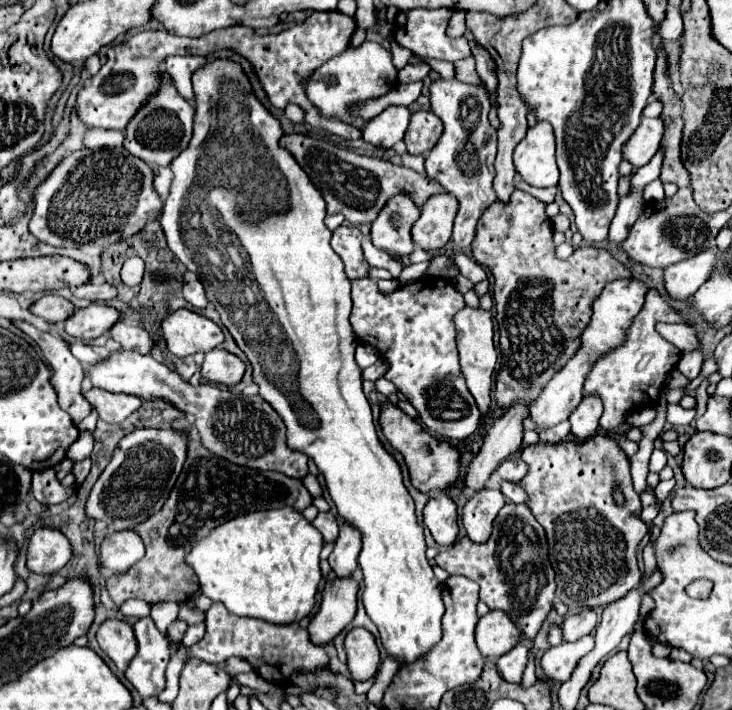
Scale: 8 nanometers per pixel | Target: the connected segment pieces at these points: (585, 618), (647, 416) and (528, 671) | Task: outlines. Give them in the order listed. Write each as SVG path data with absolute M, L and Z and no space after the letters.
M592 609L576 613L576 615L568 615L562 623L564 641L576 641L576 639L592 633L594 627L596 627L596 613Z
M644 407L644 409L640 409L640 411L634 411L634 413L630 413L628 417L626 417L626 423L630 425L630 427L644 427L644 425L648 425L648 423L652 423L654 419L656 419L656 409L654 407Z
M529 654L528 664L525 668L522 677L522 686L524 688L532 686L537 681L537 677L535 674L535 664L534 664L534 656L533 654Z

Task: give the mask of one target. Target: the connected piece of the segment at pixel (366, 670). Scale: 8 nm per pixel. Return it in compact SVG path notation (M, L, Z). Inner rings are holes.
M350 629L344 639L344 649L348 653L348 669L354 681L366 681L376 675L380 651L374 641L374 635L368 629Z

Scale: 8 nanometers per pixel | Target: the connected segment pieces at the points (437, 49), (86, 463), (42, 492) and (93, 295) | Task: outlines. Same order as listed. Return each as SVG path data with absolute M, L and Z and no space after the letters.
M410 9L410 11L400 11L394 21L394 39L408 47L414 55L426 55L434 59L444 59L444 61L455 62L460 59L458 55L470 55L470 45L466 37L460 39L450 39L446 37L446 25L452 17L452 11L448 9Z
M84 459L84 461L74 461L74 465L72 465L72 475L76 477L76 485L82 485L84 483L84 479L88 477L88 473L90 473L90 467L92 467L92 461L90 459Z
M46 469L46 471L36 471L34 473L32 495L38 503L48 507L48 505L56 505L56 503L66 501L72 495L72 489L66 489L66 487L60 485L54 469Z
M106 281L104 283L88 283L80 289L76 289L74 295L88 299L88 301L108 301L108 299L116 297L116 287Z

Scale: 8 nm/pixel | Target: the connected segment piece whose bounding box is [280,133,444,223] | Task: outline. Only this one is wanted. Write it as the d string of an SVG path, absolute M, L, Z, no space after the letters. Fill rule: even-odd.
M284 135L280 139L280 145L292 153L298 165L308 173L314 187L322 193L326 201L326 213L342 213L350 223L372 223L384 203L396 193L410 195L418 207L422 207L432 195L444 193L444 187L440 183L428 181L428 177L418 175L412 169L392 165L376 157L364 157L350 149L342 149L306 135Z

